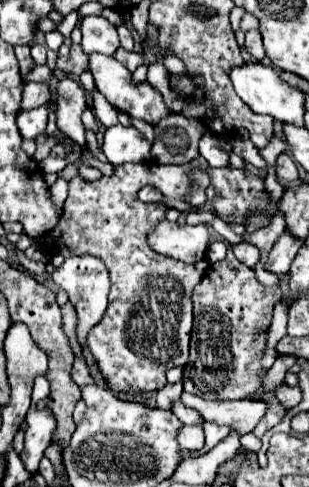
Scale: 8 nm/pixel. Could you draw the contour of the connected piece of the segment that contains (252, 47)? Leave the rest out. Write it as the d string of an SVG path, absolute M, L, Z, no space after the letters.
M252 29L246 33L246 49L254 59L258 59L258 61L264 59L264 47L262 47L262 37L260 37L258 29Z

